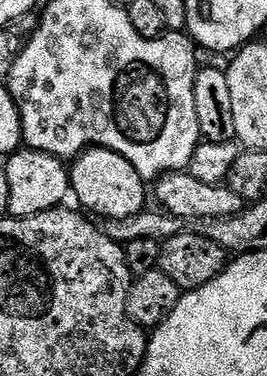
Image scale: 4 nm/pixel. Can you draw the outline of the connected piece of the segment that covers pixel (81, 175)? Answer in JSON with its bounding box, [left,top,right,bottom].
[71,147,150,221]

